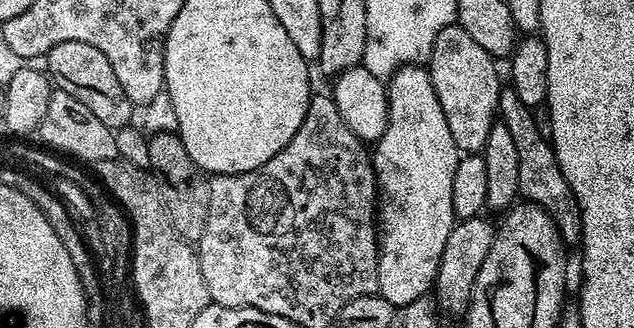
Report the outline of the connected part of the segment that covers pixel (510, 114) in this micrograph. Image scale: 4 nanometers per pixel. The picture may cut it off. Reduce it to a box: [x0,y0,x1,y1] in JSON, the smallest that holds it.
[498,85,582,244]

